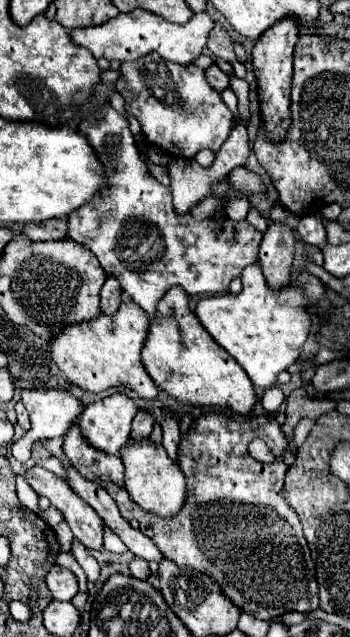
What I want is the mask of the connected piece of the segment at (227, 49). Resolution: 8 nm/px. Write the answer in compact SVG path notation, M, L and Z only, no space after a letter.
M216 22L216 24L214 24L214 30L212 30L212 34L210 34L210 40L208 40L208 50L214 52L214 54L218 54L218 56L222 56L224 60L228 60L228 62L234 66L236 76L244 78L244 76L246 76L246 68L244 68L244 64L240 64L240 62L236 60L233 44L232 38L230 38L226 30Z

